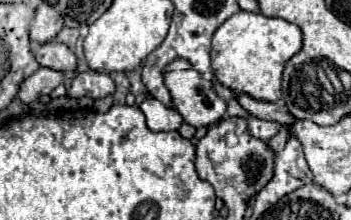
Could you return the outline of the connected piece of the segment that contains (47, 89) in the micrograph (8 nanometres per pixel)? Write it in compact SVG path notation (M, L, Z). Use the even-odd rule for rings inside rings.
M39 67L31 77L21 83L19 97L23 103L37 101L41 95L49 95L63 79L63 71L53 71L47 67Z

